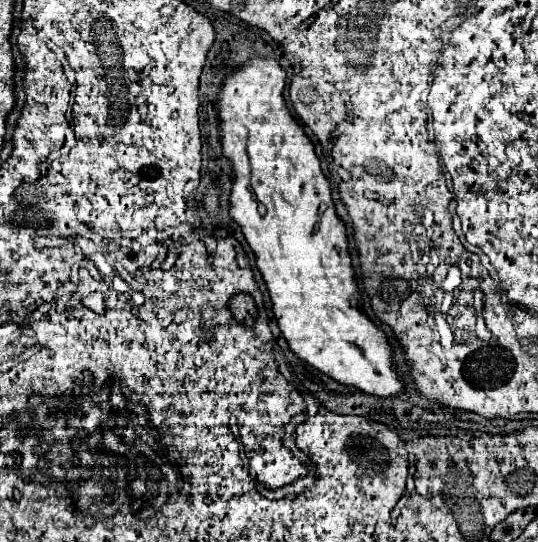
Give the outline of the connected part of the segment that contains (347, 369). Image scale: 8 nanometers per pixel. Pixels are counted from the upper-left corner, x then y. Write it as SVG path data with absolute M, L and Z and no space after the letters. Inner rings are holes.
M252 58L242 64L240 70L230 74L220 90L218 112L222 120L222 146L224 156L234 168L230 216L240 224L250 248L256 254L256 266L266 280L280 332L288 340L290 350L300 360L308 362L340 384L354 386L374 396L400 396L404 388L392 368L390 344L384 332L376 328L362 312L360 292L348 254L346 228L334 212L330 186L322 174L314 146L286 108L282 96L284 84L286 72L276 60ZM320 206L326 206L326 210L318 216Z

